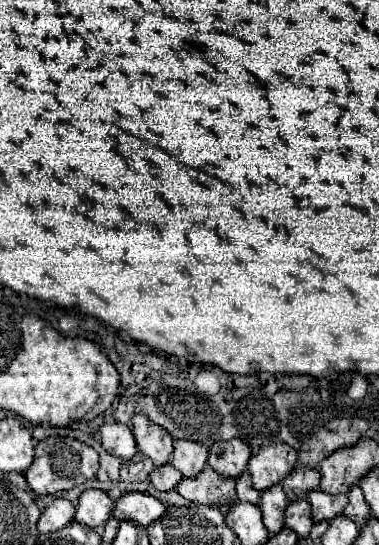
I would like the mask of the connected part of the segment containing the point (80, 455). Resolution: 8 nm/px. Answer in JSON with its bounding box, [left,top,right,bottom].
[24,435,98,495]

